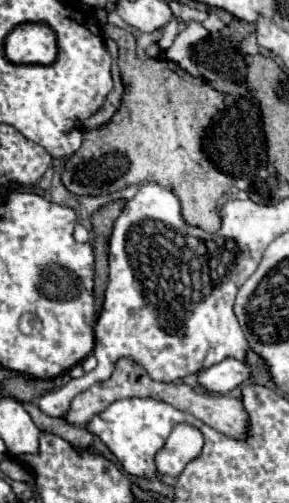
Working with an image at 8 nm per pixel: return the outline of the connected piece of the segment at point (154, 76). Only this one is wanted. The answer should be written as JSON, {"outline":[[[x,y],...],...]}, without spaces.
{"outline":[[[106,24],[102,34],[118,44],[118,68],[126,86],[122,104],[108,124],[84,130],[80,150],[64,162],[62,184],[76,196],[106,196],[142,182],[164,184],[180,198],[182,216],[188,224],[216,232],[220,228],[218,198],[232,188],[232,178],[208,162],[202,152],[202,134],[216,112],[224,108],[222,94],[214,88],[210,88],[210,94],[204,92],[208,84],[174,66],[174,62],[138,60],[134,54],[136,40],[130,32]]]}

